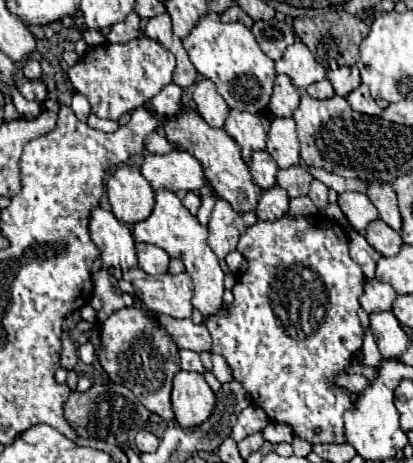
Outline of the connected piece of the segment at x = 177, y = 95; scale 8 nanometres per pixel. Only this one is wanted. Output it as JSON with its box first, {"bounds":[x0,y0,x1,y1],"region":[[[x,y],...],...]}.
{"bounds":[149,84,183,116],"region":[[[169,84],[153,100],[149,100],[149,110],[153,110],[157,116],[173,116],[181,108],[181,96],[183,88],[179,88],[177,84]]]}

